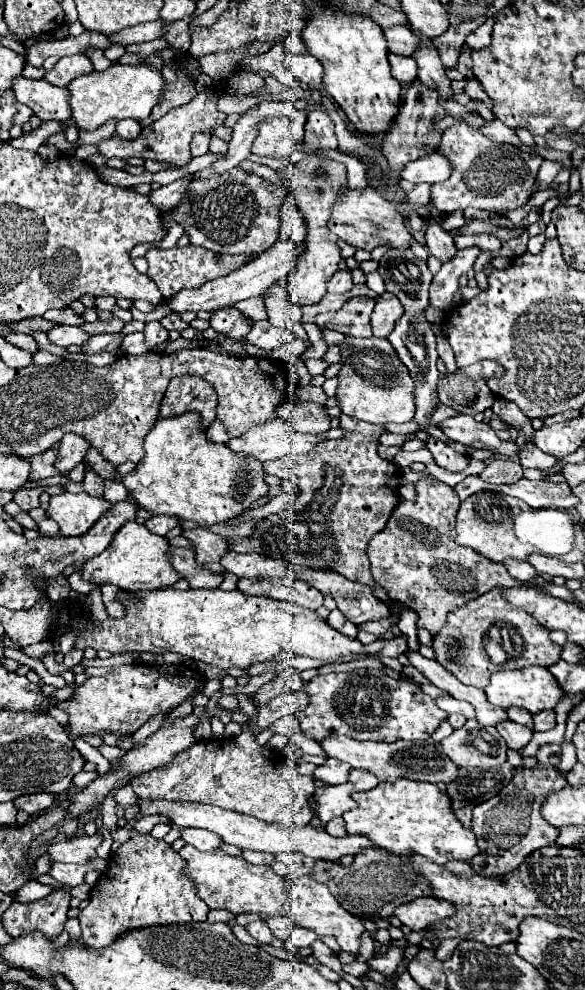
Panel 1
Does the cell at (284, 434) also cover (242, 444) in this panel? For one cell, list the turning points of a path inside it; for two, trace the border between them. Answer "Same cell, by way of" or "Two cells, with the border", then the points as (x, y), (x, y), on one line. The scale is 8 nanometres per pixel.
Same cell, by way of (263, 445)

